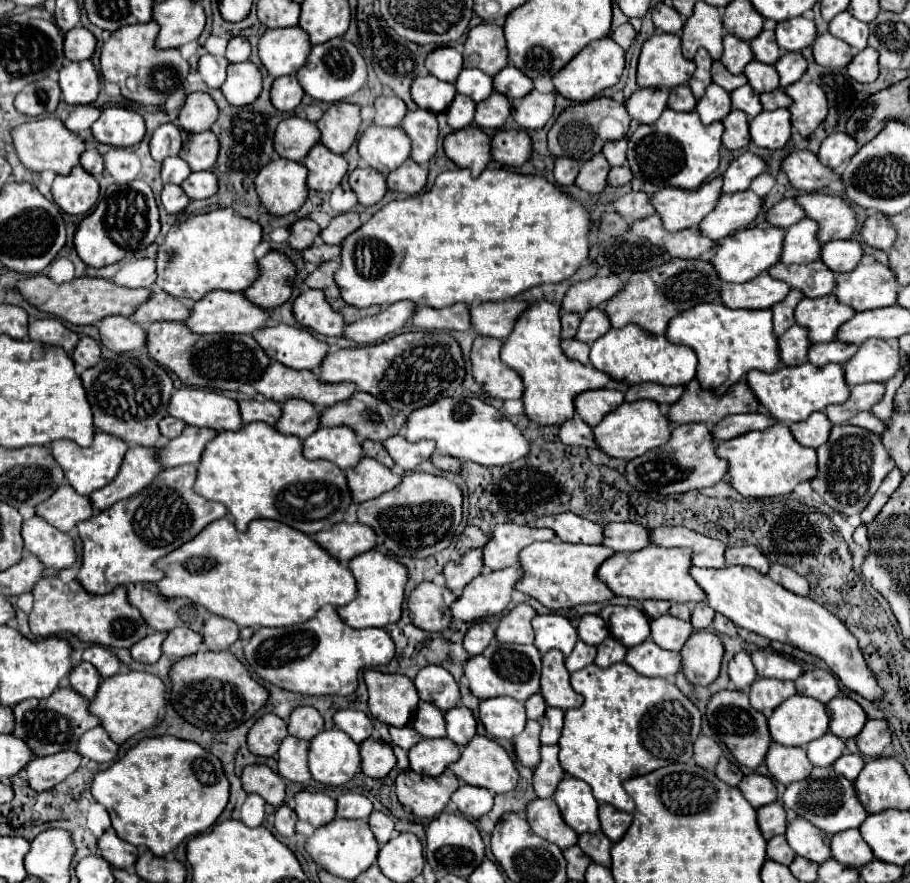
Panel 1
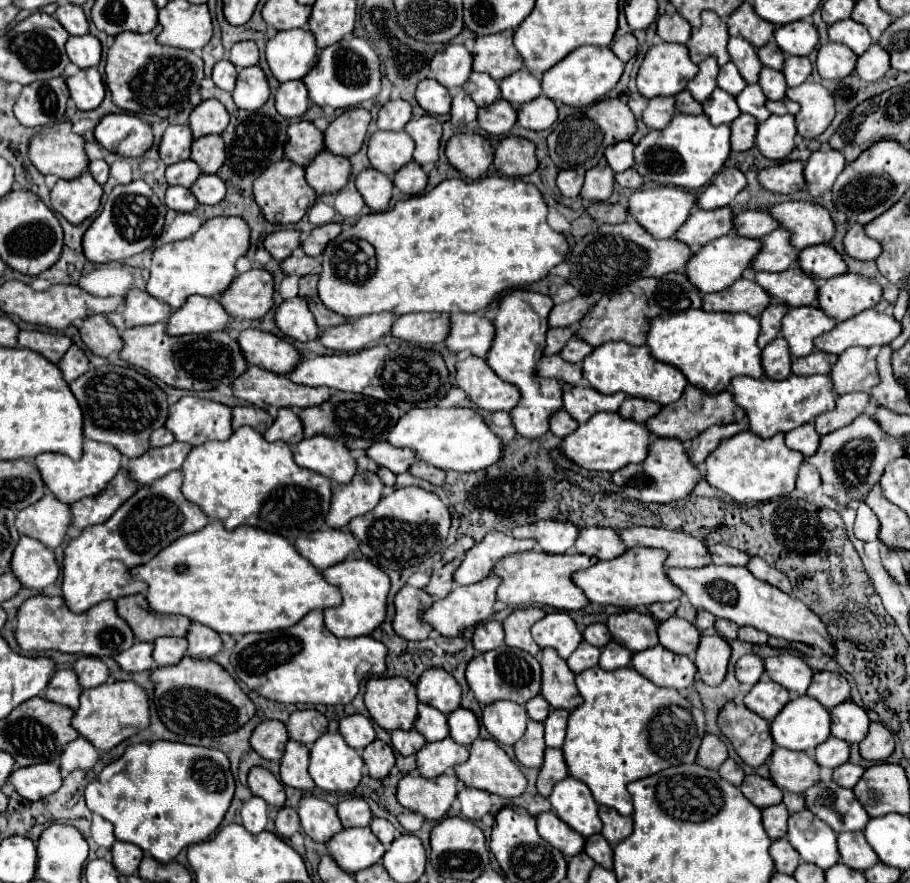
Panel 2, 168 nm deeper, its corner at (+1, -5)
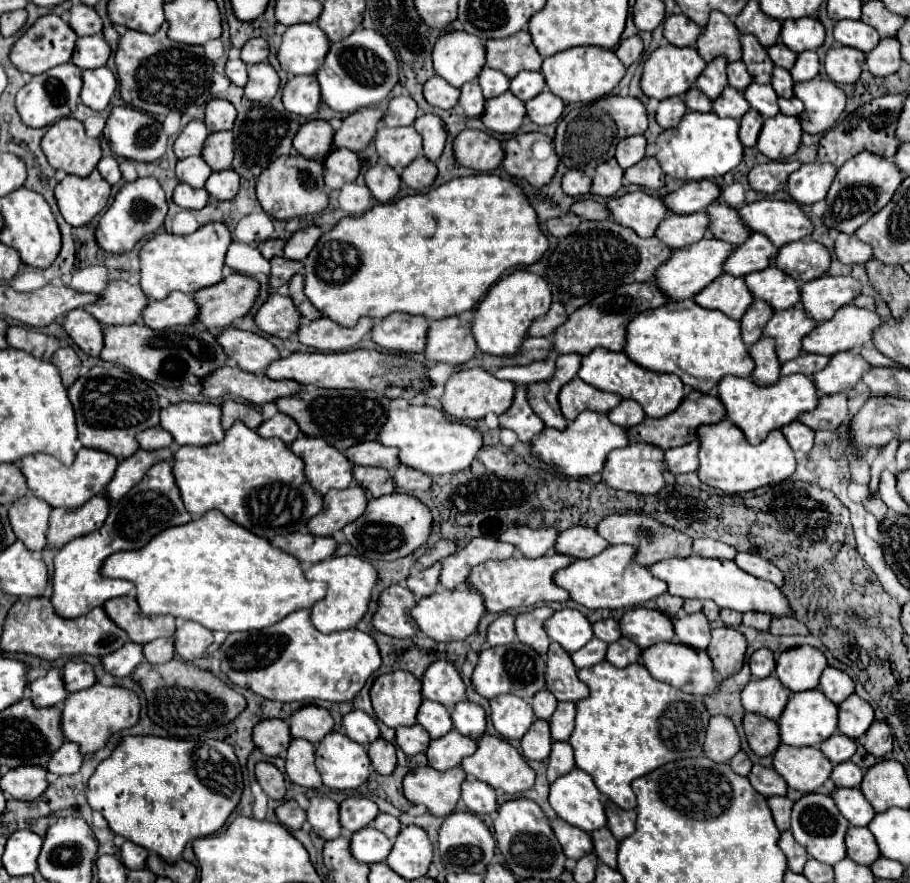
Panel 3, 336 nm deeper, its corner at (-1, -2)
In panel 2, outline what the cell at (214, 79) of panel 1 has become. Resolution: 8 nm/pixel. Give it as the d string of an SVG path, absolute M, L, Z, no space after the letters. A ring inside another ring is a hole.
M220 60L214 70L212 70L212 80L218 88L226 90L226 92L232 92L234 90L234 84L236 84L236 76L238 76L238 70L232 62L228 60Z

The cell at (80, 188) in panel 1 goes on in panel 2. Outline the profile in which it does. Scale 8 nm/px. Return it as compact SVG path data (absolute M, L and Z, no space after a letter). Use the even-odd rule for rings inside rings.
M82 172L74 180L58 180L50 192L50 202L56 212L60 212L70 224L80 224L90 218L102 198L102 186L90 176L90 172Z

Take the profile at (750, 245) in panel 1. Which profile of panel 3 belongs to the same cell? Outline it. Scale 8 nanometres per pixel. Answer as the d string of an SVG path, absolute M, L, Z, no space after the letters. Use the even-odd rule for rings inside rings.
M704 237L698 243L676 249L676 251L672 251L670 259L664 261L656 269L654 283L662 289L662 293L670 301L684 301L688 297L694 297L698 291L702 291L710 281L714 281L722 273L722 263L726 261L726 257L732 249L734 249L732 243L726 243L726 241L720 241L720 239L714 239L714 237L710 237L710 239Z

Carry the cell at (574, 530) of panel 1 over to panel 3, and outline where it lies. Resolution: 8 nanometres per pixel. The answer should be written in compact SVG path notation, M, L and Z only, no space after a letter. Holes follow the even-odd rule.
M512 527L504 531L498 541L510 543L518 549L520 555L524 557L542 557L554 549L558 531L548 527L548 529L530 529L530 527Z

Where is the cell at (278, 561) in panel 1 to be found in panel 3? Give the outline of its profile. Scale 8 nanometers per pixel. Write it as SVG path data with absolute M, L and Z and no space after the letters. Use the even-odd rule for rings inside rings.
M216 509L186 525L164 529L164 533L158 533L158 537L148 541L144 549L110 555L102 565L102 575L106 575L108 579L132 581L136 585L136 601L140 605L140 611L148 617L172 615L176 619L196 621L212 631L226 633L264 629L276 621L282 621L292 611L310 609L326 593L324 583L308 581L304 577L300 563L292 555L274 549L266 539L256 537L234 521L228 521Z

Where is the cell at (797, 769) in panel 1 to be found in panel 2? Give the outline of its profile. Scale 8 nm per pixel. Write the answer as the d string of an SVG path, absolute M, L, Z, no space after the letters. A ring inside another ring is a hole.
M776 748L770 756L770 778L778 788L796 794L820 780L818 764L810 754L784 748Z

